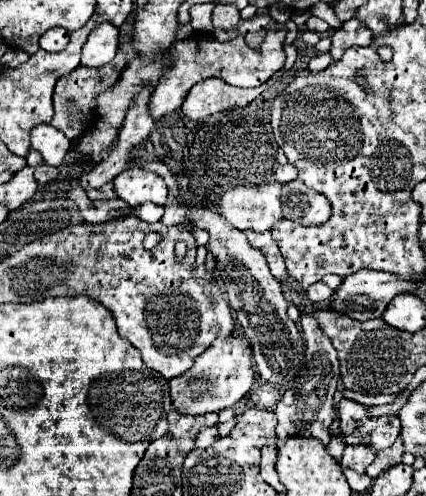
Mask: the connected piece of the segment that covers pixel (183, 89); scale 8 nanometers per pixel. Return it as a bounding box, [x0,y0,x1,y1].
[150,27,286,121]

